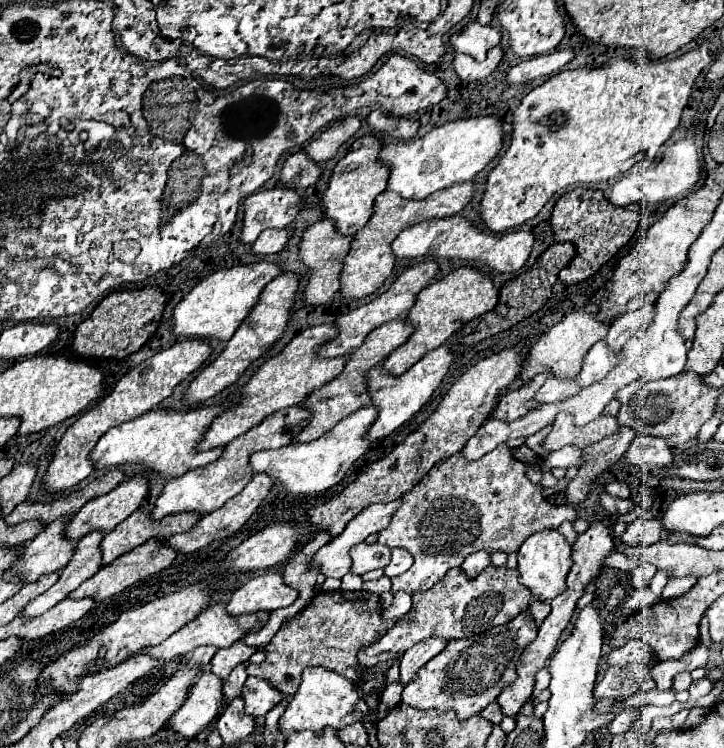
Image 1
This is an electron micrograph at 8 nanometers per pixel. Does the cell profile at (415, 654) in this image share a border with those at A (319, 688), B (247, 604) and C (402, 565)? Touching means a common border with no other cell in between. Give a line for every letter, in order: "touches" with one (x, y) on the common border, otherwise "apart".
A: apart
B: apart
C: apart

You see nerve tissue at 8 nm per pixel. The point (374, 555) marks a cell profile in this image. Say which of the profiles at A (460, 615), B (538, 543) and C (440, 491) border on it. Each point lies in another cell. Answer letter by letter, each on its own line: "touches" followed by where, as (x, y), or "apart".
A: apart
B: apart
C: touches (384, 544)

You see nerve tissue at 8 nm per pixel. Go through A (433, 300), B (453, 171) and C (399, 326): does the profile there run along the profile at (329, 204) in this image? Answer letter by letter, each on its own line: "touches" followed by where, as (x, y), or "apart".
A: apart
B: touches (383, 165)
C: apart

